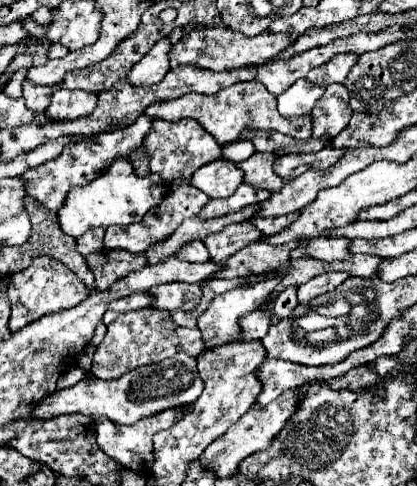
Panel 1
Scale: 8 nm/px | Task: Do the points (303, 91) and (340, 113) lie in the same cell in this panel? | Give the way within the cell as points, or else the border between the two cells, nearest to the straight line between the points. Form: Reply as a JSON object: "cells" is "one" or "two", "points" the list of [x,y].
{"cells":"two","points":[[309,116],[311,115],[313,108],[317,105],[317,102],[321,99],[321,96],[323,96],[323,94],[325,93],[325,86]]}

